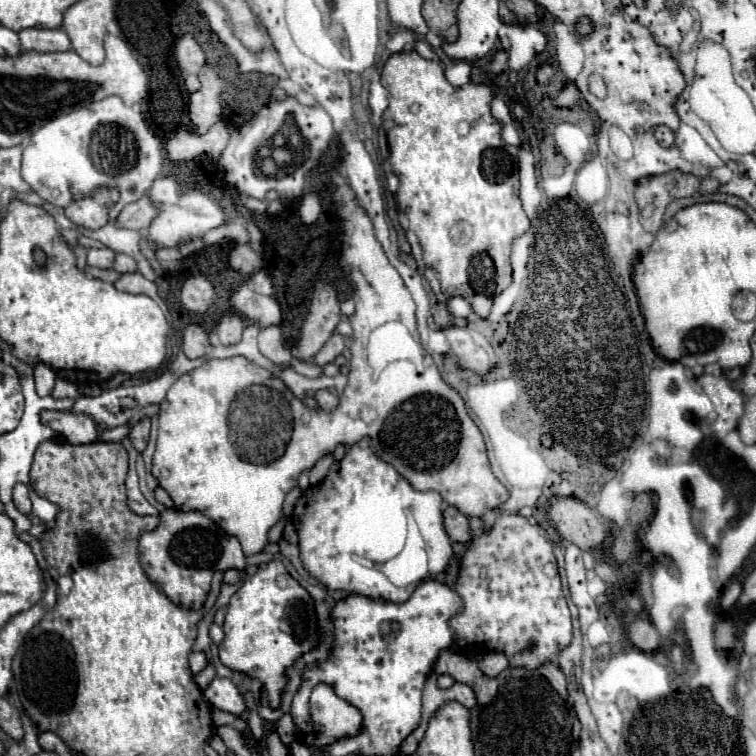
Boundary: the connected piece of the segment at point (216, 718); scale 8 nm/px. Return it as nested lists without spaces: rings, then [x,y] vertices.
[[[217,708],[211,710],[211,718],[213,718],[213,726],[215,726],[215,728],[225,726],[225,724],[235,724],[235,722],[237,722],[237,716],[227,714],[227,712],[221,712],[221,710],[217,710]]]

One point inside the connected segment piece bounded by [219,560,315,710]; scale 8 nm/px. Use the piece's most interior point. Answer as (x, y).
(261, 619)

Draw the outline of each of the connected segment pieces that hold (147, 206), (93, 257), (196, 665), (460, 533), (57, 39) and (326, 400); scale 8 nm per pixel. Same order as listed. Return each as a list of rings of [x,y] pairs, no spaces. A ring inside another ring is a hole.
[[[143,196],[141,200],[123,208],[123,212],[117,218],[117,226],[133,228],[133,230],[147,230],[147,226],[151,226],[151,222],[155,220],[155,214],[157,214],[155,204],[151,202],[151,198]]]
[[[91,248],[87,254],[87,264],[103,270],[109,270],[113,260],[115,260],[115,252],[111,248]]]
[[[193,652],[193,654],[189,656],[189,664],[191,664],[191,672],[193,672],[193,676],[199,674],[199,672],[207,666],[205,654],[203,654],[203,652]]]
[[[445,506],[443,518],[445,518],[445,530],[451,542],[471,542],[469,518],[465,514],[461,514],[455,506]]]
[[[27,28],[19,32],[21,44],[27,52],[67,52],[71,50],[71,40],[63,30],[47,30],[47,28]]]
[[[319,390],[315,394],[315,400],[317,400],[321,410],[335,410],[339,406],[339,398],[333,392],[329,392],[329,390]]]

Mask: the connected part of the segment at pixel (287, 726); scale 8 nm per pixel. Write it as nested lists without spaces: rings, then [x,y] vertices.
[[[285,714],[285,716],[277,722],[277,734],[279,734],[281,742],[283,742],[287,748],[291,746],[291,742],[297,740],[297,728],[295,728],[295,724],[293,724],[291,714]]]

